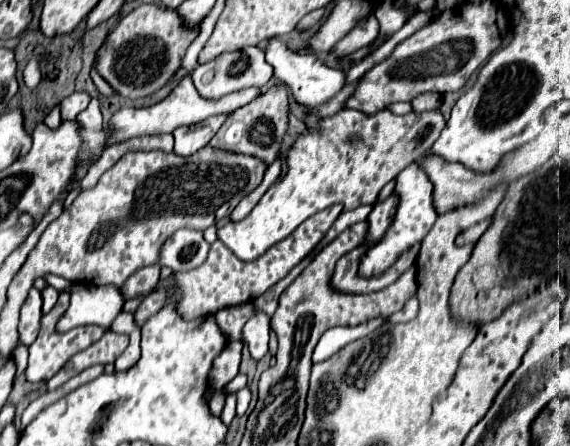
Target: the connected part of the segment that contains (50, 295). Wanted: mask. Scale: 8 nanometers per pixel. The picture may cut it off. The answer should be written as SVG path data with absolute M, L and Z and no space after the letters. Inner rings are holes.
M47 285L47 287L41 291L41 295L43 295L43 313L47 313L47 311L51 311L51 307L55 305L55 301L57 301L57 297L59 297L59 291L57 291L55 287Z

